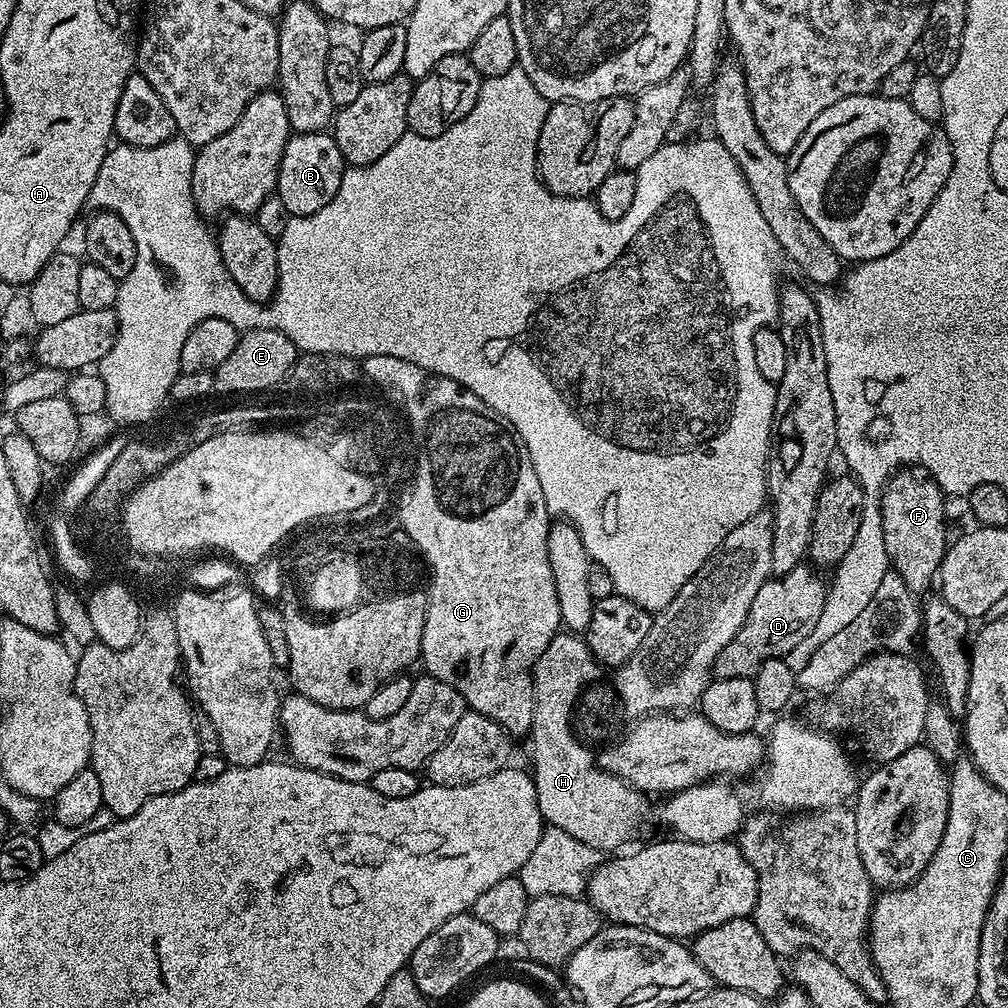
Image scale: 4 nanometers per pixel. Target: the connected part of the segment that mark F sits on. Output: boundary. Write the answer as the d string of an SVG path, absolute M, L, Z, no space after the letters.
M908 466L893 473L880 493L880 513L882 514L882 534L884 549L888 555L891 571L902 578L902 582L913 594L924 592L933 587L943 562L944 552L949 548L950 536L944 533L944 503L946 497L924 468Z

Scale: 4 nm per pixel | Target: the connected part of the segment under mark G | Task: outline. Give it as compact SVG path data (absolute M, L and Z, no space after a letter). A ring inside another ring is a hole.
M390 354L363 357L362 372L372 372L376 380L384 380L384 384L400 384L400 388L404 388L404 400L408 400L408 412L412 412L412 424L416 424L416 436L420 436L420 484L416 484L416 492L412 492L408 508L404 508L404 529L408 536L416 536L416 540L420 540L420 546L423 546L424 553L428 556L428 609L420 647L423 671L439 680L447 680L450 686L458 690L458 694L462 694L465 705L471 711L498 722L498 726L502 726L509 737L527 737L534 722L532 668L538 662L542 650L550 646L550 642L562 628L558 614L558 594L554 594L554 574L550 574L550 558L546 550L550 513L546 498L542 498L538 474L534 474L534 462L530 462L530 454L512 425L501 418L489 404L482 402L478 394L466 390L466 386L454 382L449 376L433 376L414 362L406 362L406 358L394 358Z

